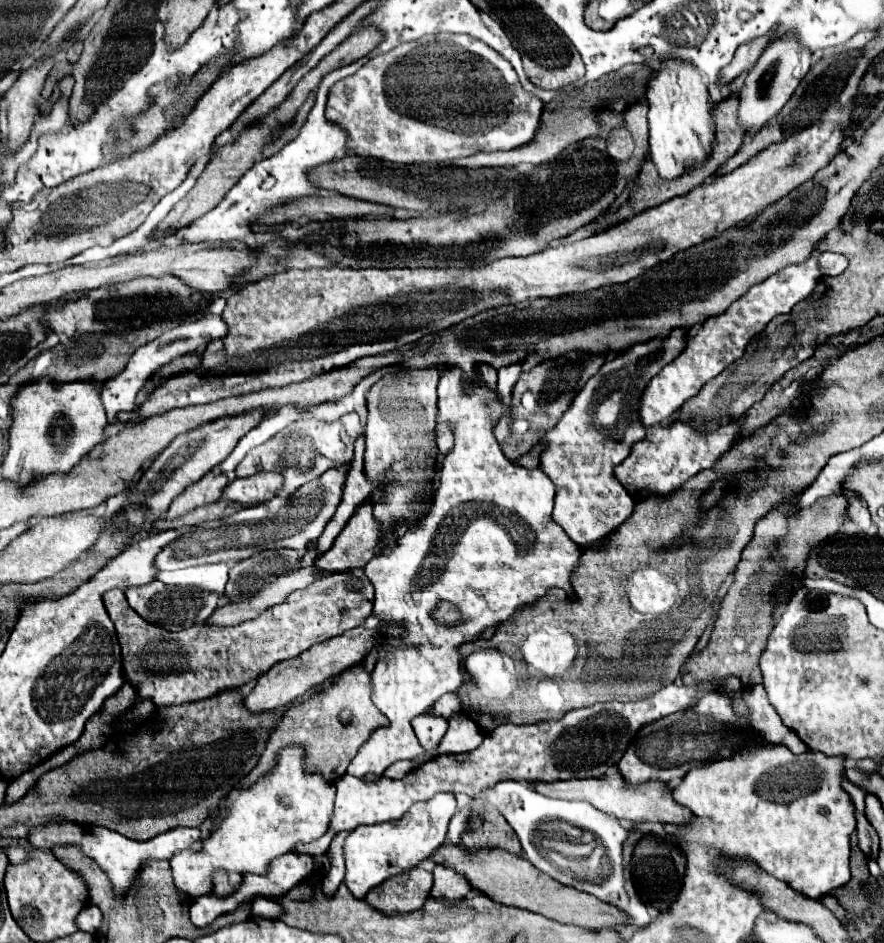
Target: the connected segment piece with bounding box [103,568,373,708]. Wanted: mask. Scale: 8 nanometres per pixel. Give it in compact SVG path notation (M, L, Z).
M363 568L335 572L319 578L305 590L289 594L289 598L281 606L265 610L265 614L257 616L255 620L241 622L237 626L195 624L193 630L185 630L185 634L181 634L181 646L189 650L189 666L183 666L183 670L177 670L175 664L167 664L169 670L161 670L159 666L155 670L149 670L145 666L147 654L143 652L143 648L177 648L177 632L159 634L165 630L145 622L137 612L133 612L123 590L105 592L103 604L117 630L125 680L137 686L137 700L151 700L155 708L167 708L211 698L221 690L253 682L273 664L295 658L297 654L309 650L319 642L361 626L361 622L365 622L365 618L369 618L373 610L373 584L369 582L369 578L365 578Z

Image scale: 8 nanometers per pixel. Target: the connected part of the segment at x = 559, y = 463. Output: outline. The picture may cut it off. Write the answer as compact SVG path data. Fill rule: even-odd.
M675 328L667 336L633 344L609 358L579 390L557 426L545 434L547 446L541 452L539 468L555 484L553 520L581 548L607 538L633 512L635 502L617 484L613 470L629 456L631 446L647 436L647 428L639 420L639 400L645 386L663 366L681 354L689 336L691 330Z

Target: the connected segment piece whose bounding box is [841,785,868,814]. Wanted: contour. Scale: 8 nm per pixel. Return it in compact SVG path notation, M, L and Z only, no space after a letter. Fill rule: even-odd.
M841 785L852 797L852 801L859 812L865 814L865 796L867 791L864 788L859 788L855 785Z

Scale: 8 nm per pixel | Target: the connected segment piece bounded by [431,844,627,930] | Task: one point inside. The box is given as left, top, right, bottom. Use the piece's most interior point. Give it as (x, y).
(509, 879)

